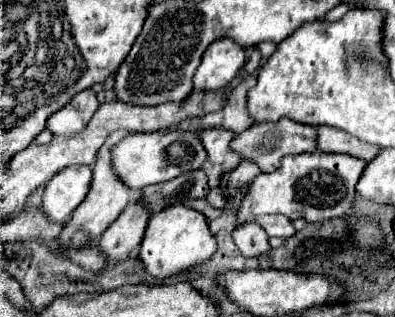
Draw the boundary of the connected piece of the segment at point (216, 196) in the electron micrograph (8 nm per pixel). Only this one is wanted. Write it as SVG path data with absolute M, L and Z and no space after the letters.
M212 188L212 190L208 192L206 200L208 200L208 202L214 206L214 208L220 208L220 210L226 206L226 196L224 196L222 188Z

